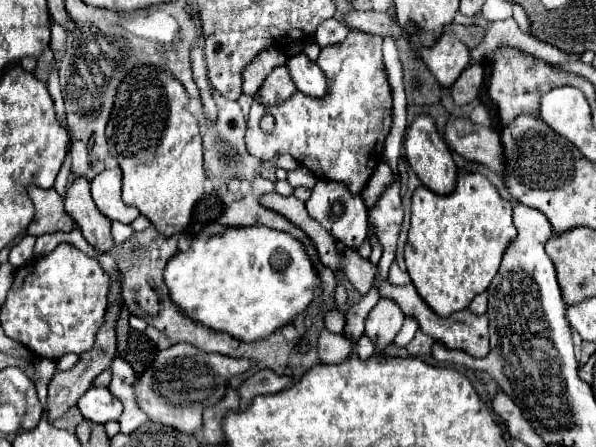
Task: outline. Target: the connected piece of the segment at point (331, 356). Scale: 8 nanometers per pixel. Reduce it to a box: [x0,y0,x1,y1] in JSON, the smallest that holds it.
[318,330,346,364]

